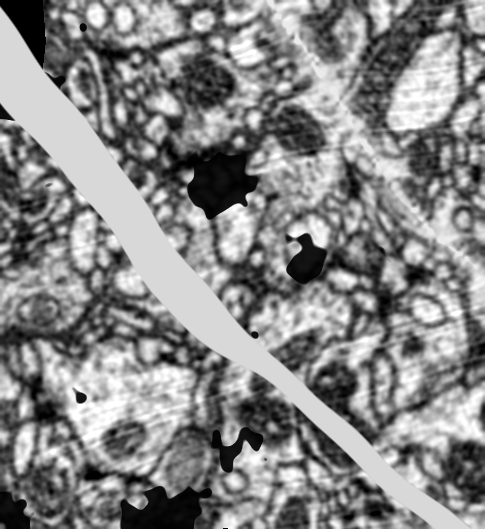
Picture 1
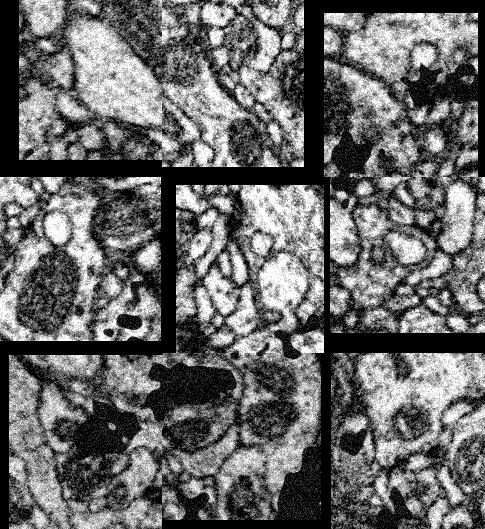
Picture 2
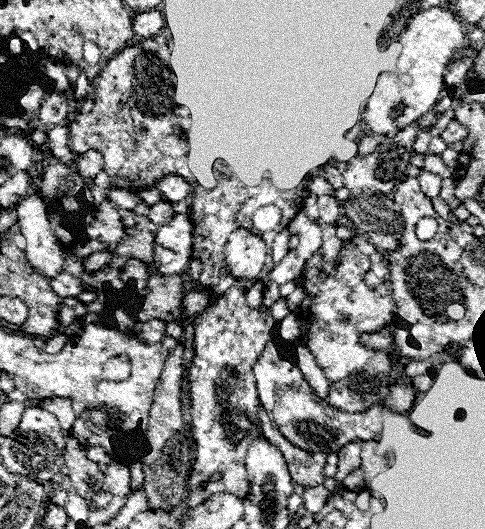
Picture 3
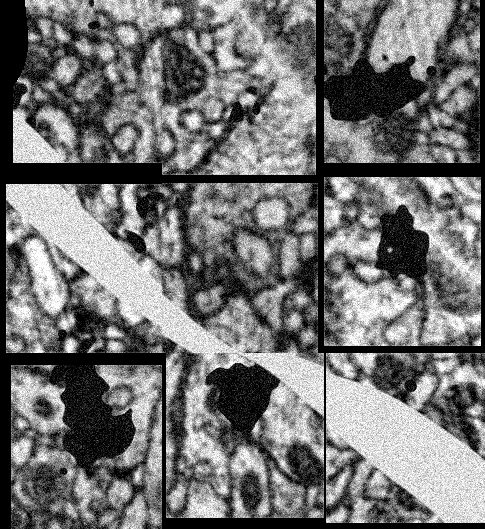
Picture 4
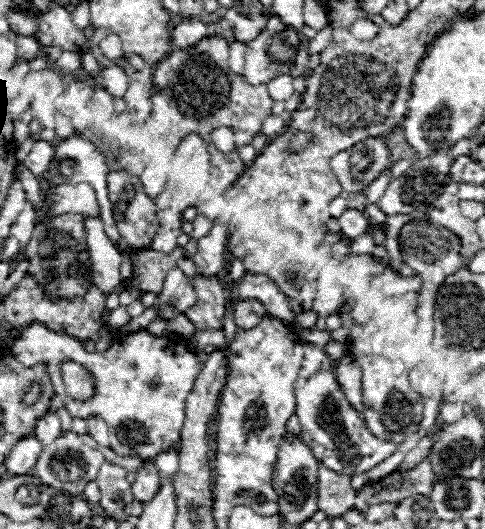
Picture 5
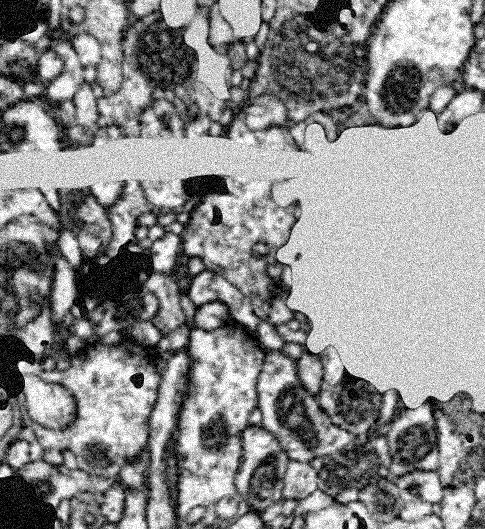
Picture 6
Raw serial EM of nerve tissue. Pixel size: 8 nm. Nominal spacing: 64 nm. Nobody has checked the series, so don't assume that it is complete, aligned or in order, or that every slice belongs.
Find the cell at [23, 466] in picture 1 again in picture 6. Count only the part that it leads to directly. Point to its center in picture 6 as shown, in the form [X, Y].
[19, 454]

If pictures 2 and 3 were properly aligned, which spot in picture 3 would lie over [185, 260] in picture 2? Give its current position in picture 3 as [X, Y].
[336, 230]

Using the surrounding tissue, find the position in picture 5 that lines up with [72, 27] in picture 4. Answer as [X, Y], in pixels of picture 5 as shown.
[80, 56]

